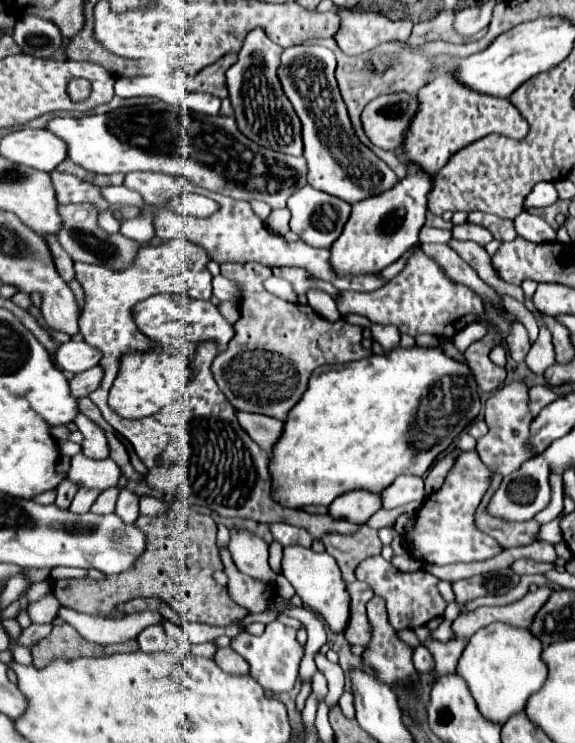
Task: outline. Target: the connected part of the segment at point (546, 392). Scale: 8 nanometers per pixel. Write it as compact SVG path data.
M536 385L530 389L530 411L534 413L534 417L552 401L556 401L558 395L552 391L552 387L548 385Z

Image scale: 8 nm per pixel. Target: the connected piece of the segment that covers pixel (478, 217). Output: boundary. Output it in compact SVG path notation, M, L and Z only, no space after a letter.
M474 211L468 214L467 221L486 227L492 233L494 239L501 242L505 242L509 238L512 241L517 237L512 220L501 219L496 215Z

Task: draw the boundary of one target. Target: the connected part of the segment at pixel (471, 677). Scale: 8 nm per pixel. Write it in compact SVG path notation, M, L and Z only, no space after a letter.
M490 623L488 627L478 629L470 637L456 665L456 673L466 679L480 713L498 723L504 723L508 717L522 711L528 697L540 691L548 677L542 659L542 641L530 633L530 629L512 627L508 623Z

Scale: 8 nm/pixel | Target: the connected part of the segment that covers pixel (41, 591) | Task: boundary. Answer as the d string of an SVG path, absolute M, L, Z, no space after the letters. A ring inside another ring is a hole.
M44 579L44 581L40 581L40 583L34 583L30 589L28 589L28 593L26 593L26 597L28 597L28 603L32 605L32 603L36 603L36 601L40 601L44 595L48 595L52 591L52 583L48 581L48 579Z

